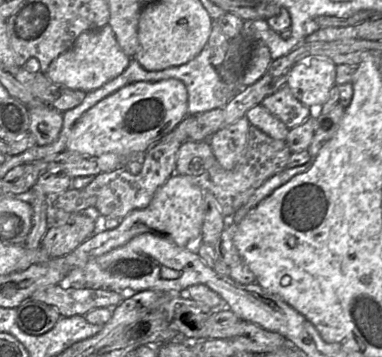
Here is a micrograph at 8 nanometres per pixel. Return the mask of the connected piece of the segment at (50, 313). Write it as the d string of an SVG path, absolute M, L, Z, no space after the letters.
M27 300L17 308L17 324L30 335L42 335L51 330L61 318L59 311L50 305Z

